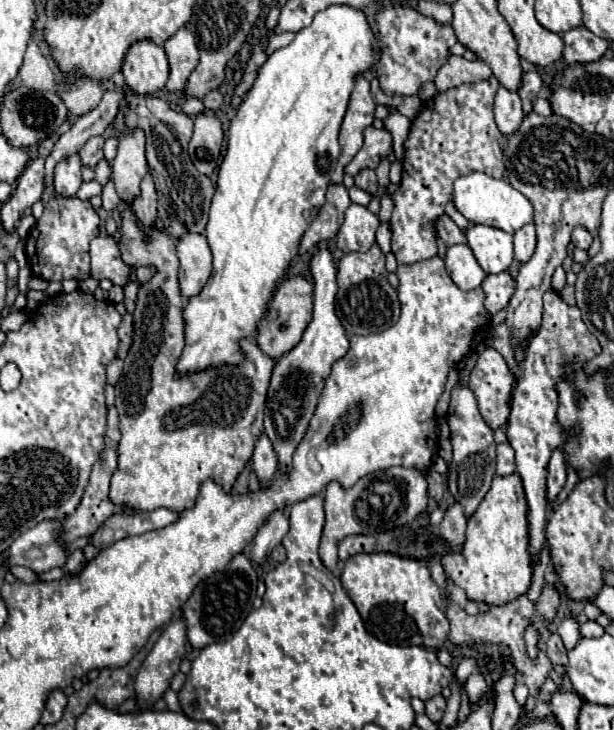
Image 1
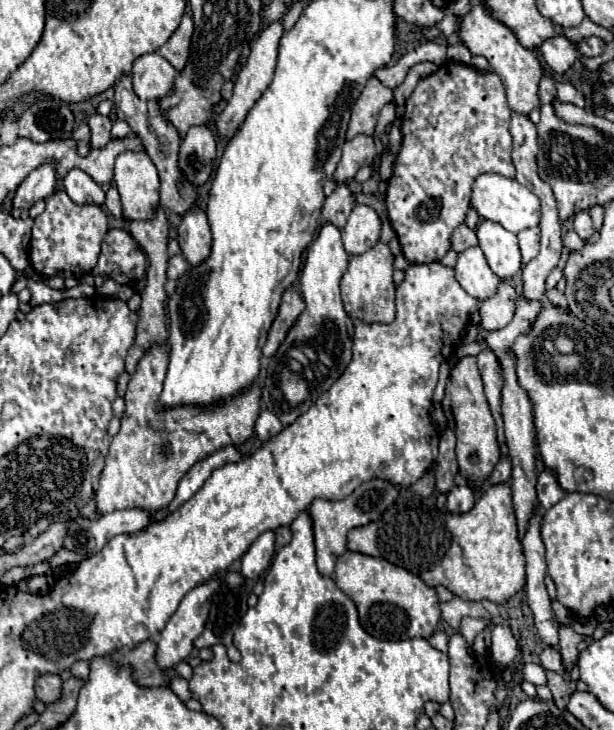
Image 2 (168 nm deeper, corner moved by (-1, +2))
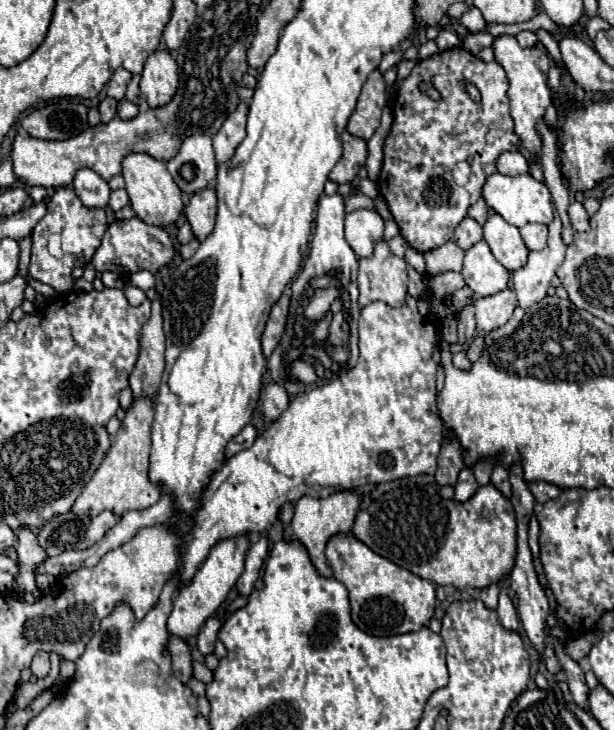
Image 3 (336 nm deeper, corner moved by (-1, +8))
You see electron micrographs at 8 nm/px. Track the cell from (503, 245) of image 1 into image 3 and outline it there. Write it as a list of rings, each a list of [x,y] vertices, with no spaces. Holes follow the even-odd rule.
[[[490,214],[484,224],[484,240],[496,260],[510,272],[520,270],[528,260],[528,248],[516,226],[508,224],[500,214]]]

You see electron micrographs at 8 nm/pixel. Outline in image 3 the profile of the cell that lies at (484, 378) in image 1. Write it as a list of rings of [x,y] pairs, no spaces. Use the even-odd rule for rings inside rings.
[[[478,334],[478,336],[474,336],[474,340],[470,342],[470,346],[468,346],[468,350],[466,350],[466,358],[468,358],[470,362],[476,362],[476,360],[480,358],[480,354],[482,354],[482,348],[484,348],[484,338]]]

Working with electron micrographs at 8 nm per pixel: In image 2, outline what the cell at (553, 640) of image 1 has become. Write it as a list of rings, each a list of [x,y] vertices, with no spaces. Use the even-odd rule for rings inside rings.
[[[546,646],[540,654],[540,664],[546,668],[546,670],[554,670],[558,674],[564,674],[564,666],[562,666],[562,660],[560,660],[560,652],[552,646]]]

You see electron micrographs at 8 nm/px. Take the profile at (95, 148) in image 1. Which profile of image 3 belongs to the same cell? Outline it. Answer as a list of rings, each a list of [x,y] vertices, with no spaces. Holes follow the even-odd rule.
[[[106,96],[102,102],[100,102],[100,116],[102,116],[102,122],[110,122],[114,116],[116,116],[116,110],[118,110],[118,102],[112,100],[110,96]]]

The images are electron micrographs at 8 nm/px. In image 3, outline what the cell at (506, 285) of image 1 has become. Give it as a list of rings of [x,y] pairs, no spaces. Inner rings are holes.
[[[506,288],[498,294],[476,298],[476,326],[480,332],[490,332],[498,326],[504,326],[516,308],[516,294],[514,290]]]

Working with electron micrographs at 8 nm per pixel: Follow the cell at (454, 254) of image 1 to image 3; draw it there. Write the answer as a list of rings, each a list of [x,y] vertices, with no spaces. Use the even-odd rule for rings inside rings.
[[[480,240],[466,252],[462,276],[476,296],[492,296],[508,286],[510,272],[492,256],[488,244]]]

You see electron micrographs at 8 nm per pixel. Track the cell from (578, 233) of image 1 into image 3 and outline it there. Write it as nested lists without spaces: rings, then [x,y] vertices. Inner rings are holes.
[[[572,202],[570,208],[568,208],[568,214],[570,214],[570,222],[572,222],[572,228],[578,230],[578,232],[584,232],[590,228],[588,224],[588,214],[584,210],[584,206],[580,202]]]

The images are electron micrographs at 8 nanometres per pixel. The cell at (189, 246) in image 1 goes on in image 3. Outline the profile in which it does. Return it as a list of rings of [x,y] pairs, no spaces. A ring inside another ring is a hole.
[[[212,186],[192,194],[186,210],[186,218],[192,226],[194,236],[202,242],[214,228],[216,220],[216,190]]]

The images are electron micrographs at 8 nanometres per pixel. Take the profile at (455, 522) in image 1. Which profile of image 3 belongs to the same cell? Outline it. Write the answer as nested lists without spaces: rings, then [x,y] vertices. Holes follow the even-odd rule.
[[[464,468],[464,470],[460,472],[460,476],[458,476],[456,486],[454,486],[454,490],[456,490],[454,498],[456,498],[458,502],[466,502],[466,500],[476,492],[476,488],[478,488],[478,482],[476,482],[472,470],[470,470],[470,468]]]

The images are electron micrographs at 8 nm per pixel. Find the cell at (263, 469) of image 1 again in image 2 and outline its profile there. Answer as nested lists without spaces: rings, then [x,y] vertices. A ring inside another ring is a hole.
[[[262,410],[262,414],[260,414],[258,420],[256,420],[256,426],[254,426],[256,436],[258,436],[262,442],[268,442],[268,438],[274,438],[276,434],[280,434],[280,430],[282,430],[280,420],[278,420],[272,412]]]

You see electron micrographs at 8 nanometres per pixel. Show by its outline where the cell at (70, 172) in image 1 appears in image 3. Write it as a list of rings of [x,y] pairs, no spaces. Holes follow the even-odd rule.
[[[82,168],[74,178],[74,192],[88,208],[106,208],[110,198],[108,182],[90,168]]]

